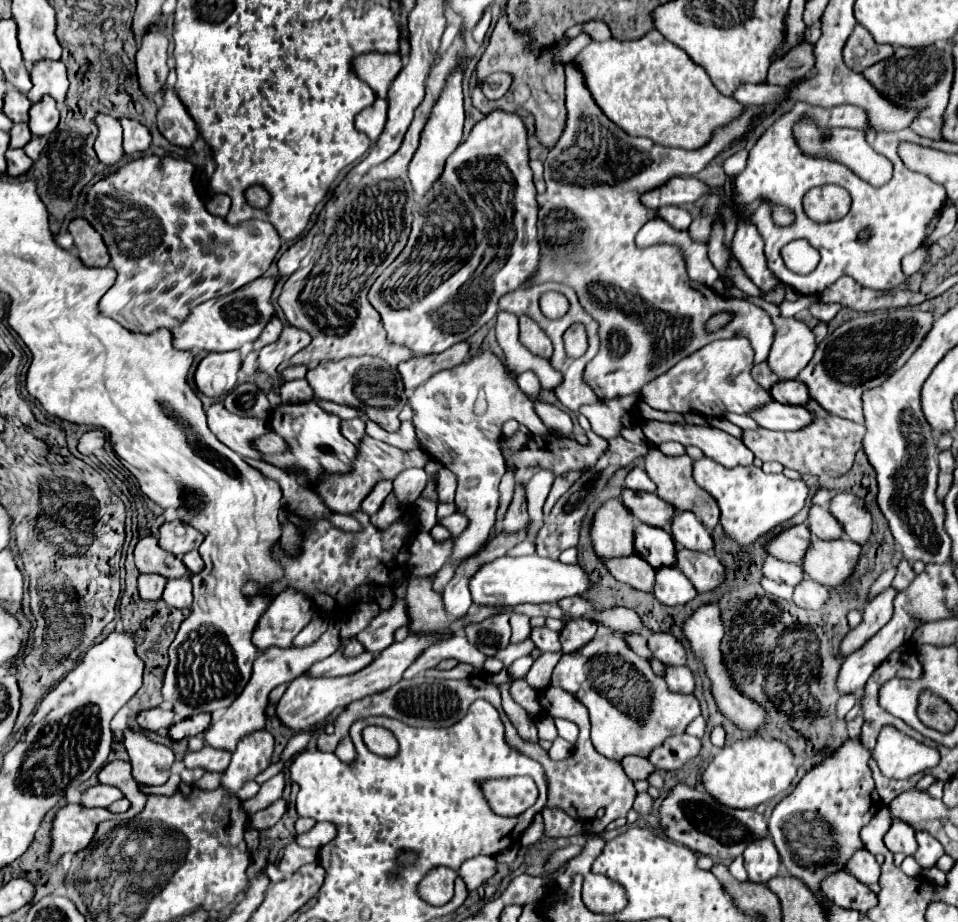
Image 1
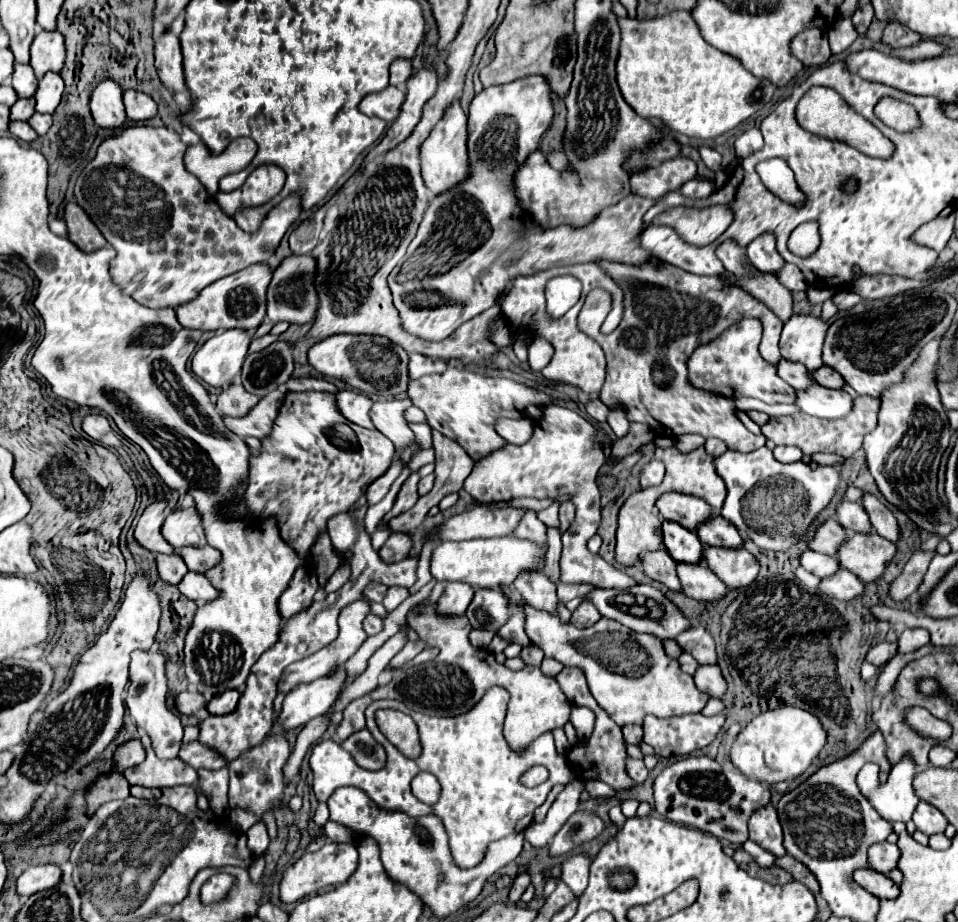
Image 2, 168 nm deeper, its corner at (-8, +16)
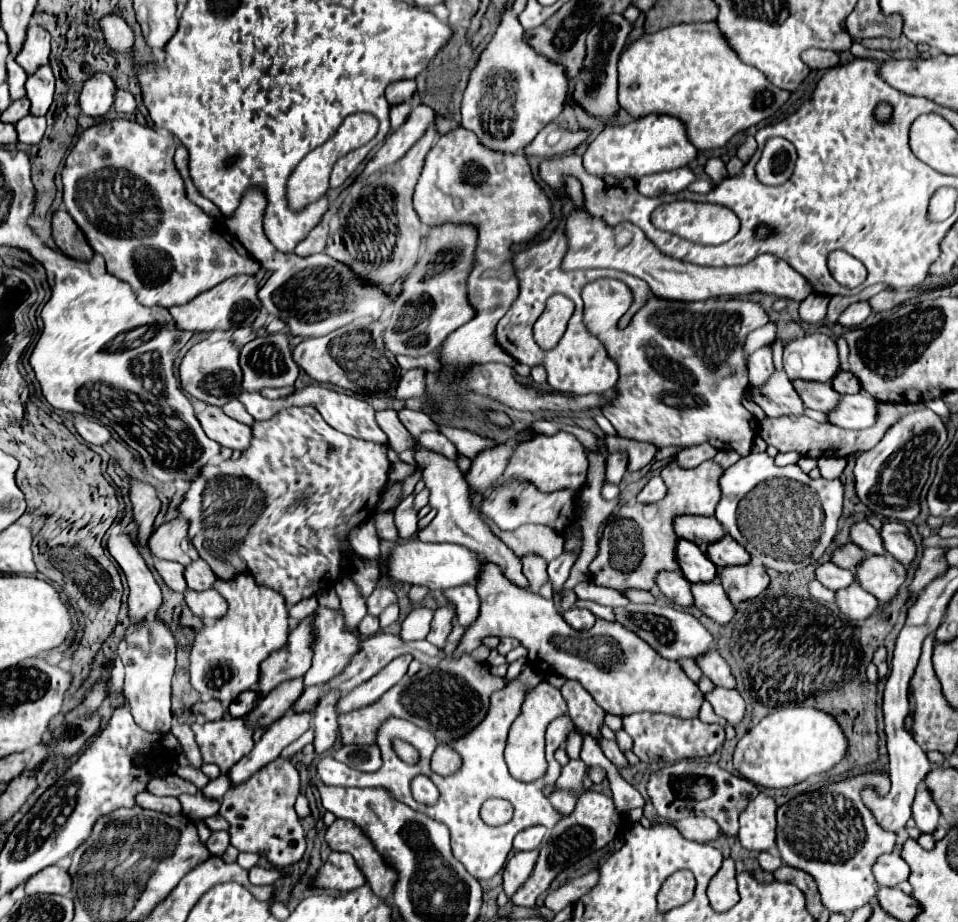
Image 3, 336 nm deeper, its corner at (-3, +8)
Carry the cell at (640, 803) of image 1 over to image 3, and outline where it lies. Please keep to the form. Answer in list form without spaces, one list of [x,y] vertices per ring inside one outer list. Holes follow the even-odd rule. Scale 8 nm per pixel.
[[[599,738],[597,740],[599,742],[599,746],[601,746],[601,750],[603,750],[603,754],[617,766],[617,768],[625,768],[627,766],[627,760],[625,760],[625,756],[623,756],[623,752],[619,750],[619,746],[613,742],[613,740],[607,740],[607,738]]]

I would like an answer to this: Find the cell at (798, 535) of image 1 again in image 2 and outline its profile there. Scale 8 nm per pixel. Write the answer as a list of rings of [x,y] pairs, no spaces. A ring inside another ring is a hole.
[[[828,518],[818,526],[814,538],[808,542],[808,548],[822,554],[836,556],[836,550],[844,542],[844,538],[846,538],[844,528],[840,528],[840,524],[834,518]]]

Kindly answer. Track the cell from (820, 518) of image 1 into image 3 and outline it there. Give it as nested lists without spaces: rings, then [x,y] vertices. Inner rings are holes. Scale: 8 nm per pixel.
[[[865,520],[851,528],[851,540],[867,554],[885,554],[885,546],[879,532]]]

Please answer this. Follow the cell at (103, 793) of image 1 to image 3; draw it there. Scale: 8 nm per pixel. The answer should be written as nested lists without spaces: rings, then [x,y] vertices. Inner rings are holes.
[[[169,774],[163,778],[153,778],[147,786],[147,790],[155,796],[181,796],[181,794],[197,794],[199,788],[177,774]]]

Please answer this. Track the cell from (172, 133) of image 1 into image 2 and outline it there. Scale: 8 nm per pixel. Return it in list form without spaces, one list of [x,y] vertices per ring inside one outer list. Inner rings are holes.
[[[168,30],[162,32],[160,38],[156,38],[156,70],[162,80],[162,84],[176,94],[180,88],[186,88],[184,76],[182,76],[182,52],[178,38]]]

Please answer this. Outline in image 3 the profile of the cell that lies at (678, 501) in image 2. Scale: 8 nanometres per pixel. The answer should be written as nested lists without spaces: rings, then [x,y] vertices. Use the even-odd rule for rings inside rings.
[[[679,516],[675,520],[675,532],[679,534],[679,538],[695,542],[699,548],[703,548],[703,552],[707,550],[709,544],[713,544],[725,536],[725,530],[719,524],[719,520],[715,520],[715,516],[711,516],[711,518]]]

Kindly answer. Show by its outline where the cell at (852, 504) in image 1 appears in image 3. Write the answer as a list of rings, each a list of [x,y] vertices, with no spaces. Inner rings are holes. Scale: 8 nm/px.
[[[885,522],[881,528],[881,538],[883,538],[885,550],[897,562],[901,562],[905,568],[909,568],[917,556],[917,546],[915,546],[913,538],[909,536],[909,528],[901,522]]]

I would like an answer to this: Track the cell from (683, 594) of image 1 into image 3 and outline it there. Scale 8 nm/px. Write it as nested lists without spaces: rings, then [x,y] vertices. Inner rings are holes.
[[[713,580],[709,584],[693,584],[691,586],[693,596],[695,596],[695,606],[705,612],[711,620],[717,624],[725,626],[735,618],[735,604],[727,598],[721,582]]]

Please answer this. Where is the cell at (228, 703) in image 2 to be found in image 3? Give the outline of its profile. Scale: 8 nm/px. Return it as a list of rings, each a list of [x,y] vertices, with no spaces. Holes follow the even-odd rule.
[[[247,690],[247,692],[239,694],[239,698],[229,706],[229,714],[231,716],[245,716],[251,712],[251,708],[255,708],[257,700],[259,700],[259,694],[253,690]]]

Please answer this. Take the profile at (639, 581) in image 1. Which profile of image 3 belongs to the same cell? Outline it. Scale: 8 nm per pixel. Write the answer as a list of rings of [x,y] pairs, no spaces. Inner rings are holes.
[[[659,572],[657,586],[663,592],[663,596],[667,596],[673,604],[683,606],[683,608],[693,606],[691,582],[687,582],[681,572]]]

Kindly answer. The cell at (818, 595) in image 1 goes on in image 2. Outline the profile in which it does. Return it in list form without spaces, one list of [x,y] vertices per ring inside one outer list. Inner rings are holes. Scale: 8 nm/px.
[[[840,568],[836,576],[828,576],[820,580],[818,594],[824,594],[830,600],[852,600],[864,592],[864,584],[852,572]]]

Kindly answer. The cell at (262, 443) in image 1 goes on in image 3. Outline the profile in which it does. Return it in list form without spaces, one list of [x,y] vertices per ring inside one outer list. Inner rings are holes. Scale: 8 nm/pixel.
[[[207,406],[203,412],[197,414],[205,434],[231,450],[245,450],[251,442],[251,428],[225,416],[219,406]]]

